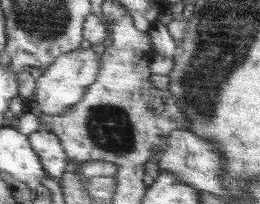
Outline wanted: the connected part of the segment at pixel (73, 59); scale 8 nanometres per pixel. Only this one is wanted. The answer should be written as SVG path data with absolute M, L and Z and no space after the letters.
M92 46L61 54L57 61L37 79L37 88L31 103L32 108L42 116L66 113L68 108L75 106L80 102L87 88L96 80L96 75L100 71L99 55L92 49Z

